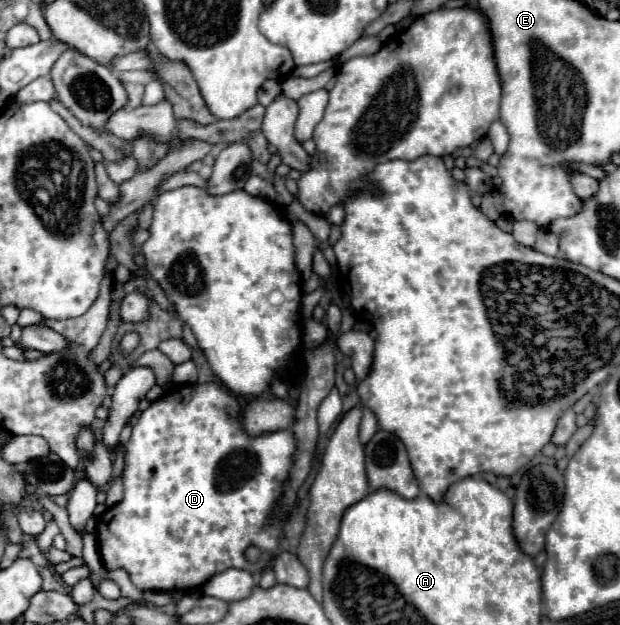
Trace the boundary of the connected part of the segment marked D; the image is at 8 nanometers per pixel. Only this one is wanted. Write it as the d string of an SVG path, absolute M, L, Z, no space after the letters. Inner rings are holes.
M194 383L194 385L172 385L170 389L164 391L164 395L160 399L156 399L154 403L150 403L150 407L146 411L140 413L138 423L132 427L132 437L128 443L128 453L126 453L126 467L122 473L124 479L124 499L112 507L108 507L102 515L96 517L96 539L98 539L98 551L100 551L100 559L104 563L106 569L114 571L114 569L124 569L132 583L142 589L142 591L182 591L182 593L192 593L198 591L210 577L236 567L236 569L244 569L250 573L262 571L268 567L270 559L276 557L278 553L278 539L284 527L284 519L280 519L276 515L276 503L280 503L284 489L286 489L286 479L292 467L292 457L296 451L296 437L290 429L284 431L272 431L272 433L264 433L264 435L248 435L242 427L242 403L230 395L230 391L226 391L222 385L218 383ZM256 545L262 551L262 557L258 563L250 563L244 557L244 549Z

